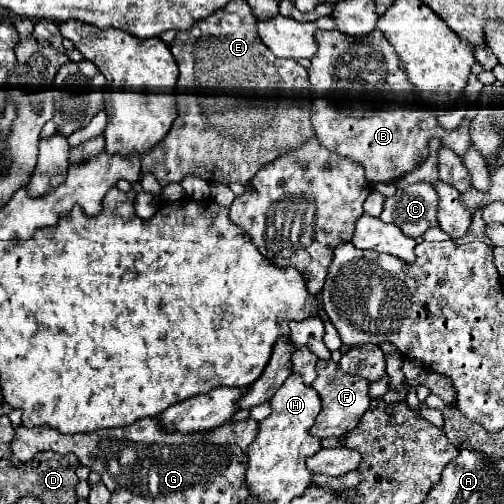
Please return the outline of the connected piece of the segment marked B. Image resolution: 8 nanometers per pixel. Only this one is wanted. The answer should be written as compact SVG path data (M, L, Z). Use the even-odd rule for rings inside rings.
M313 99L311 123L321 145L363 165L369 183L391 183L419 167L429 155L431 139L439 139L443 147L453 149L459 157L463 157L471 147L469 119L463 119L457 129L447 131L439 125L437 113L421 109L381 109L381 115L351 117L335 109L327 99Z

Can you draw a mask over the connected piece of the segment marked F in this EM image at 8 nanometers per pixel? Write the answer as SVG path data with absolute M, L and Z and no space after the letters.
M331 359L319 361L317 363L317 379L313 381L313 389L319 393L323 407L321 407L321 413L317 415L315 425L311 427L311 433L319 439L325 439L325 437L331 437L331 435L347 435L347 431L355 429L359 419L363 417L363 413L367 411L369 401L371 401L369 385L371 383L367 379L343 373L339 369L339 365L333 363Z

